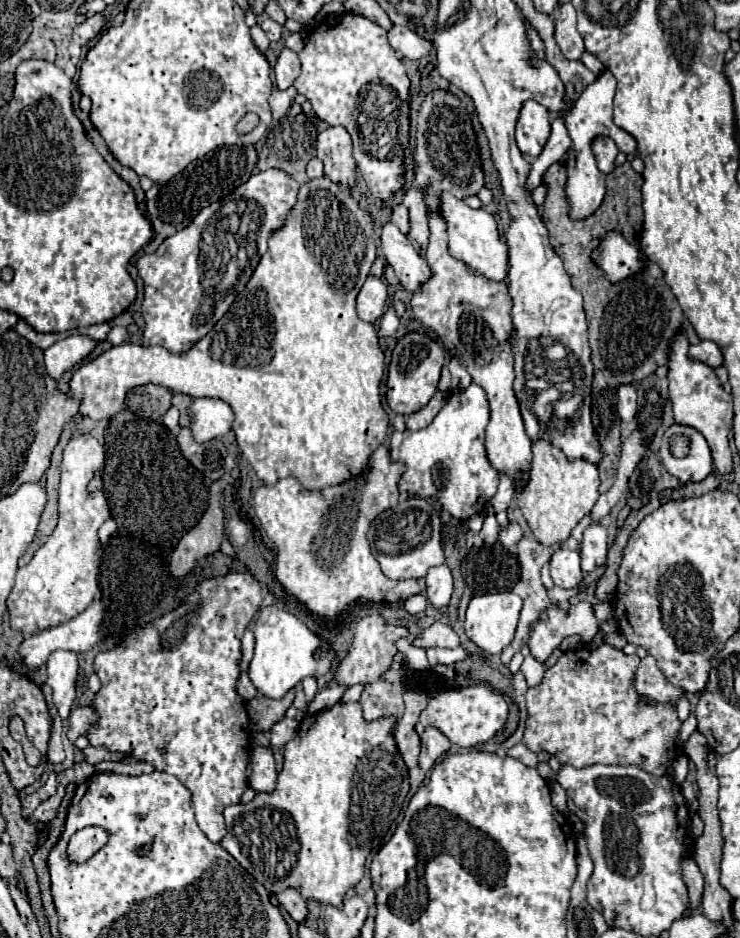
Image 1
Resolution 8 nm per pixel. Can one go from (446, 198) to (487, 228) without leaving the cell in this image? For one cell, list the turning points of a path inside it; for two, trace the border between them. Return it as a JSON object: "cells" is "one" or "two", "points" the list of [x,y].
{"cells":"one","points":[[463,221]]}

